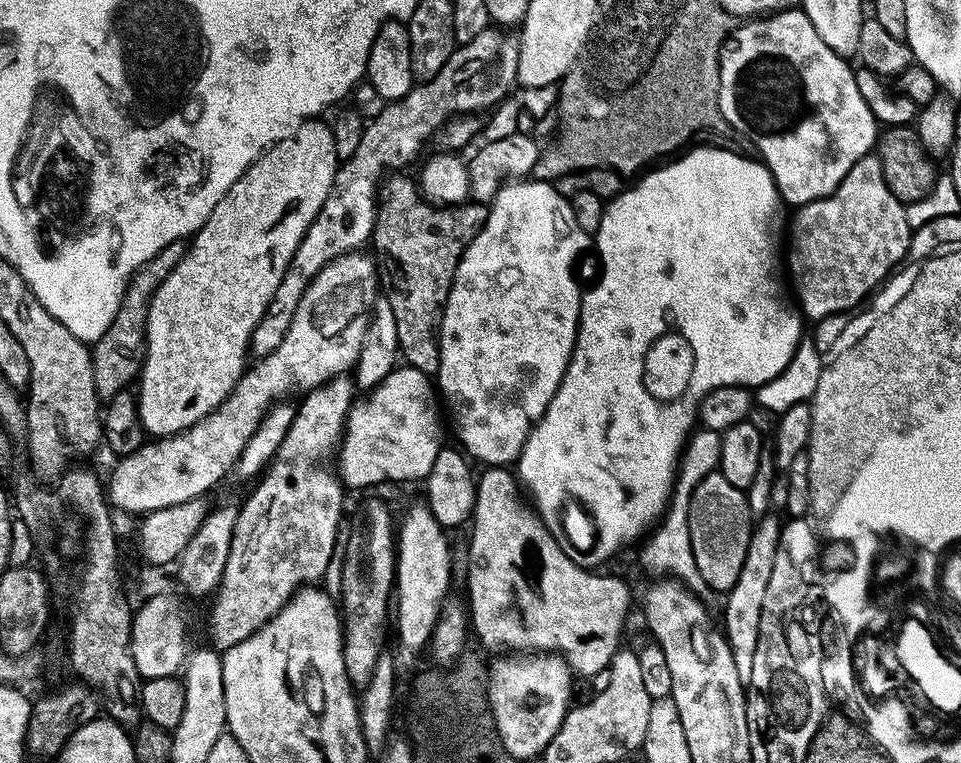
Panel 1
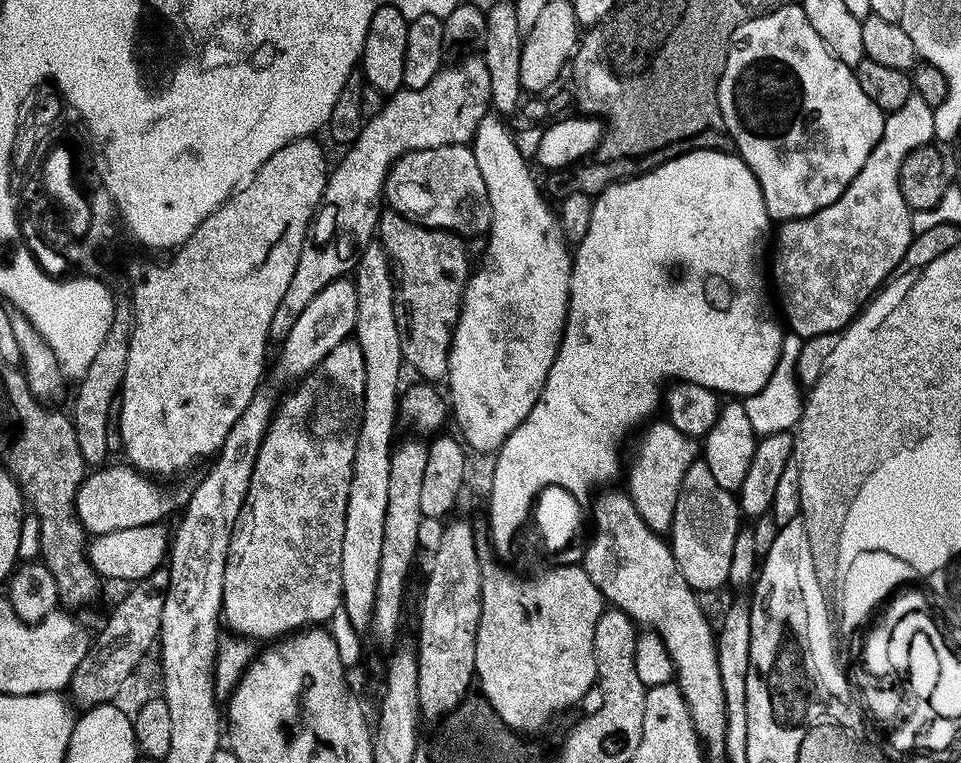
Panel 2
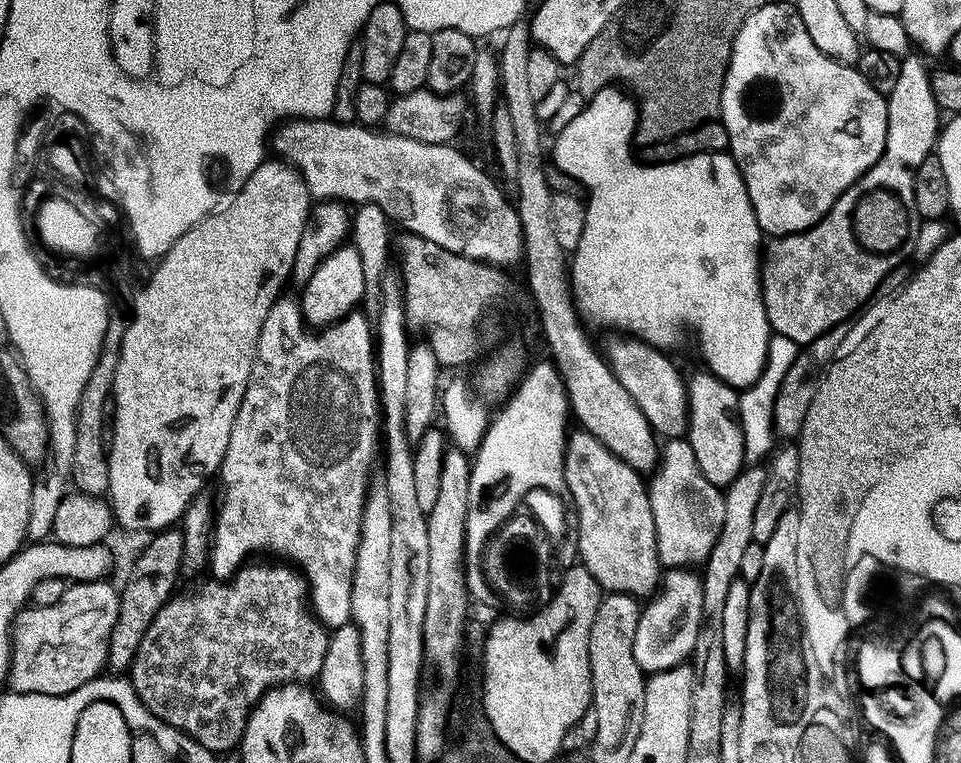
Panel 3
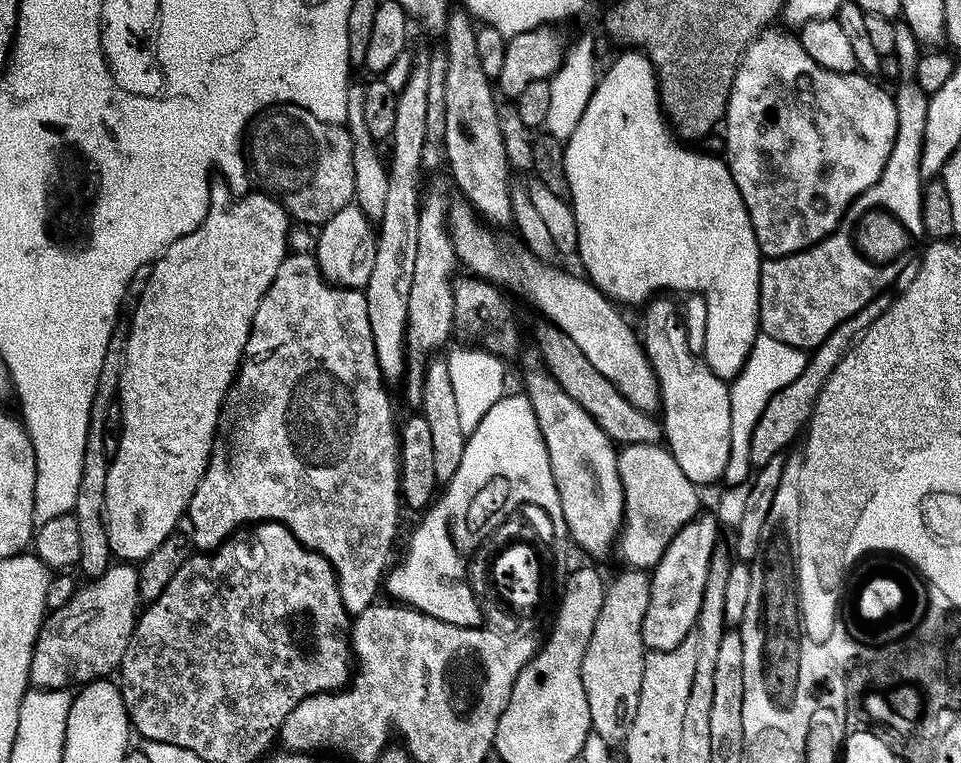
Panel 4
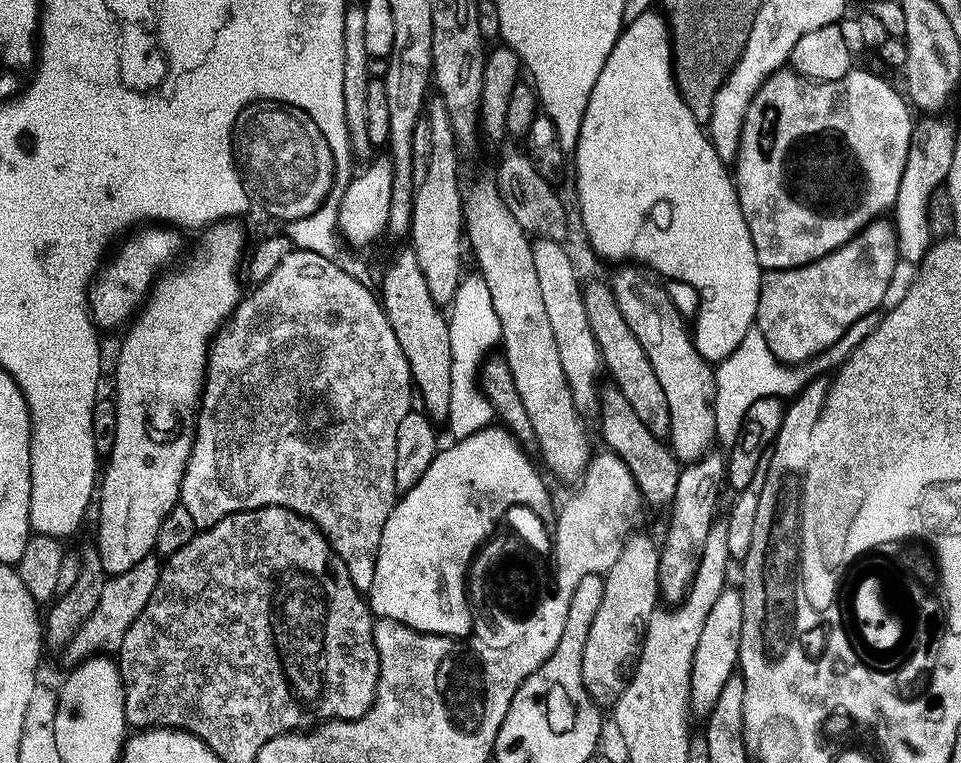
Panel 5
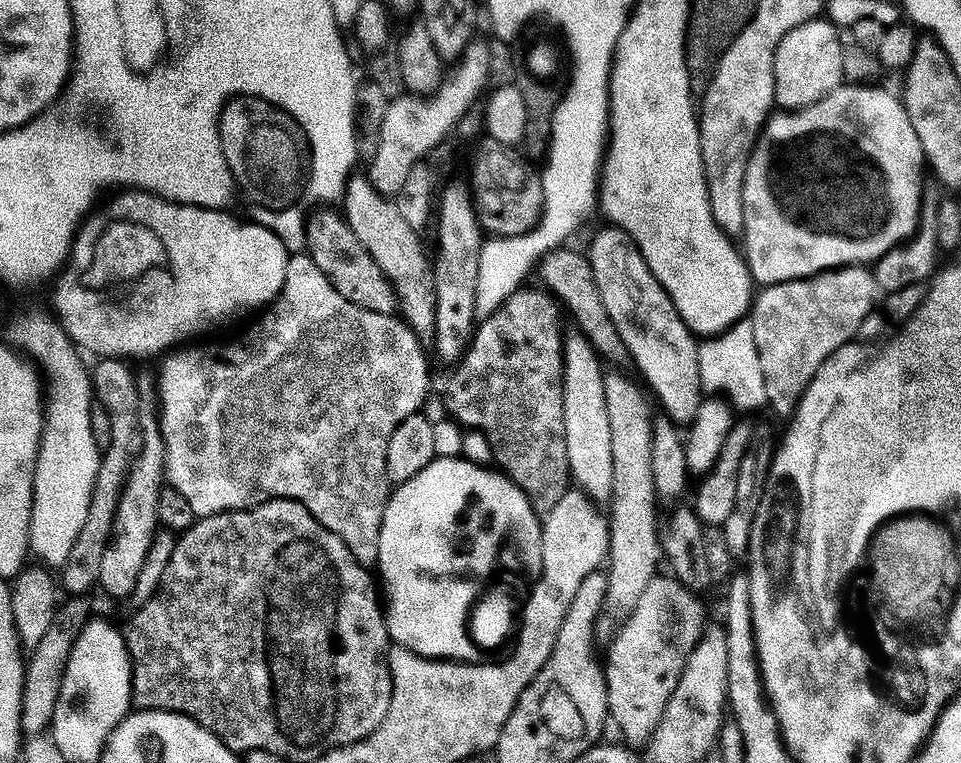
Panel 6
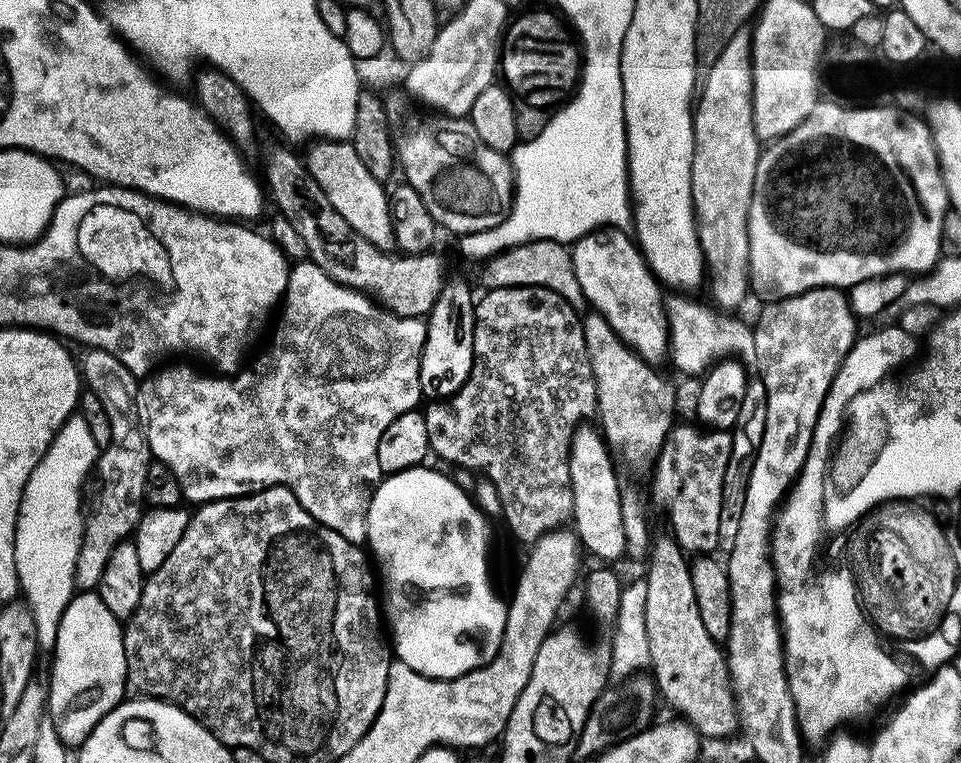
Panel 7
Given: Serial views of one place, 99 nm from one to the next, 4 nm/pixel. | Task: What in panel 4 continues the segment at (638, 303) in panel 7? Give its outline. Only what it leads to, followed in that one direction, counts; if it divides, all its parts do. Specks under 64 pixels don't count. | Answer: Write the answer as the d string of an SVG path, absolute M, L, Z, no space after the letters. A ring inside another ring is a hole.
M664 298L653 299L643 309L644 321L640 328L638 324L638 332L660 384L663 443L692 484L723 481L726 462L730 462L729 385L715 376L697 353L697 357L692 353L679 310L670 301L660 299Z

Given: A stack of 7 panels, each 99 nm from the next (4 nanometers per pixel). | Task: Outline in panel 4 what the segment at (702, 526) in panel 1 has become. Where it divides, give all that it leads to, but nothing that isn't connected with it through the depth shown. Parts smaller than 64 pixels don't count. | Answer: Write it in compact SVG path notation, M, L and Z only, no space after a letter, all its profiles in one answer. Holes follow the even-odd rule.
M627 444L617 453L617 460L624 490L624 520L618 550L620 548L624 555L625 565L651 570L656 567L678 530L696 519L701 511L700 496L696 493L699 491L678 466L672 452L663 445Z

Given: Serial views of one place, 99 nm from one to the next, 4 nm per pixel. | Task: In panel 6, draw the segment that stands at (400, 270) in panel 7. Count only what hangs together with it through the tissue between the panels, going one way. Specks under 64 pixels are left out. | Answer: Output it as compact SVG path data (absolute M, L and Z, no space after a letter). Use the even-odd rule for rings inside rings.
M323 207L316 208L318 209L305 219L305 247L315 265L347 301L352 301L363 309L374 310L375 313L391 315L397 309L397 299L385 274L376 266L372 256L362 246L362 242L339 211L323 212L320 209Z

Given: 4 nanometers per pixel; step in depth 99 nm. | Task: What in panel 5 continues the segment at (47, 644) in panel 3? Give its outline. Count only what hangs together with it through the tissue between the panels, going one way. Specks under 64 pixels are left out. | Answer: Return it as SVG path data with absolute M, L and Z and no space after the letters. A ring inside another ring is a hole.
M150 554L142 558L142 562L130 566L130 570L108 577L106 586L102 586L102 598L98 598L98 606L94 606L94 614L82 622L82 626L62 649L62 655L69 660L69 665L81 664L83 660L101 654L119 653L122 638L126 638L126 630L130 630L134 618L142 614L150 594L154 594L154 586L158 586L161 567L161 557Z

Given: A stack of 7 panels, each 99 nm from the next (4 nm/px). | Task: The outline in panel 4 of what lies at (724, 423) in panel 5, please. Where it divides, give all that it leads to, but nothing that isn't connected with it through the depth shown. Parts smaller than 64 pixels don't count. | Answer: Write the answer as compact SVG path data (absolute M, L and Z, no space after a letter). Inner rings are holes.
M757 335L752 344L752 352L744 363L744 369L731 381L730 394L730 462L726 462L723 483L727 486L738 486L749 483L754 469L750 462L750 438L754 434L754 426L766 410L766 402L782 386L794 382L802 370L806 370L809 353L802 348L795 348L786 342L778 342L778 338Z

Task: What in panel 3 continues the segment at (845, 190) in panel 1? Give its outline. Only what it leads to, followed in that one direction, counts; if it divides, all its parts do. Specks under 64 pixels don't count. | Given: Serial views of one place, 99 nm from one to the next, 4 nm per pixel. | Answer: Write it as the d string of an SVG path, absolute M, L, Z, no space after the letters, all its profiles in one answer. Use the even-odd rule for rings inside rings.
M905 55L901 59L900 69L894 78L894 90L890 90L886 98L886 146L878 162L874 162L870 170L863 172L860 179L839 196L834 206L813 228L789 236L777 236L763 245L760 296L766 306L769 329L777 336L790 338L797 346L818 339L823 332L842 323L851 312L859 313L873 299L872 291L879 284L883 285L888 275L901 267L914 250L922 223L914 202L914 178L922 162L937 147L937 137L942 131L942 113L932 93L929 65L924 65L912 55Z

